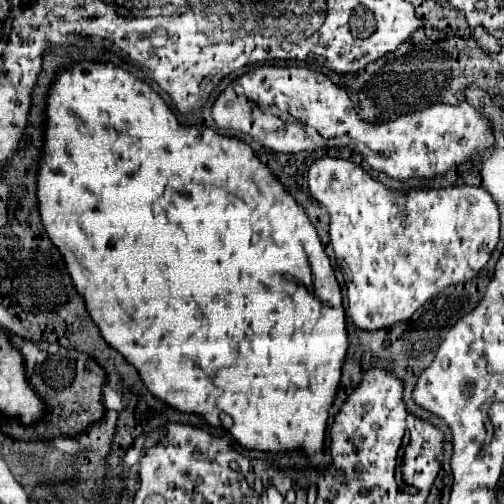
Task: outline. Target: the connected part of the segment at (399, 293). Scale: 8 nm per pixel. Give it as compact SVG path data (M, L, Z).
M317 159L307 173L309 191L331 215L331 245L345 279L349 317L355 327L375 331L409 319L441 289L475 277L489 261L499 241L499 211L483 187L449 187L401 195L383 187L365 169L347 159Z

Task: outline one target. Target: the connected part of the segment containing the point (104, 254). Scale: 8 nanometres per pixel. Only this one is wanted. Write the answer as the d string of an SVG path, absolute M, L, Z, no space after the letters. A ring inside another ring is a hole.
M81 61L67 65L49 91L45 153L39 167L37 197L45 231L63 255L73 285L83 295L103 339L137 367L143 383L155 397L179 411L203 415L209 425L219 425L221 413L229 415L233 419L231 435L245 449L273 453L305 449L313 455L323 451L329 409L335 401L341 365L349 345L341 289L319 235L303 207L285 191L267 165L255 157L249 145L233 137L223 137L209 127L205 127L205 131L185 127L177 121L167 103L135 75L111 63Z

